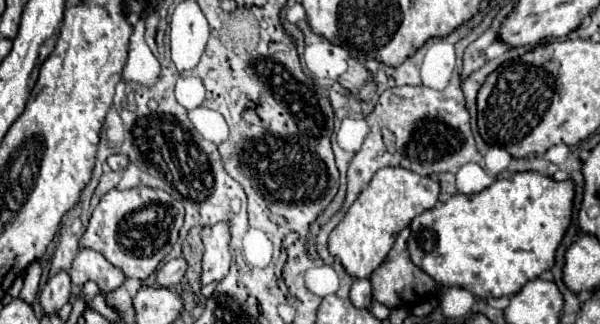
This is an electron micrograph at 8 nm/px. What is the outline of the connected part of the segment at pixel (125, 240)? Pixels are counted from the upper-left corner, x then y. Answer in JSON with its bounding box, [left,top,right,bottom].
[80,187,184,279]

